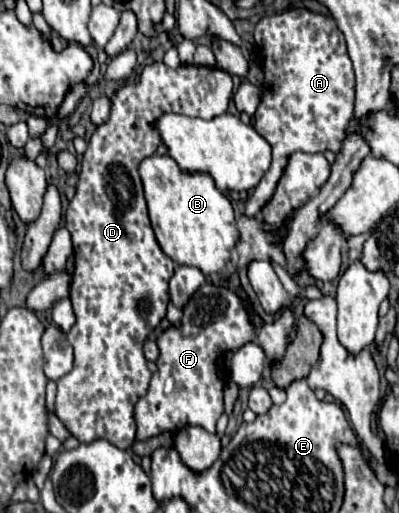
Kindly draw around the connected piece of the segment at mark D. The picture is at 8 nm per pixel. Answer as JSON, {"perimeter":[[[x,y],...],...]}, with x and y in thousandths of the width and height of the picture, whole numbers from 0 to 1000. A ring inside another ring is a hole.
{"perimeter":[[[411,121],[371,125],[356,136],[346,164],[306,168],[286,195],[271,238],[241,250],[231,261],[221,288],[206,304],[206,331],[190,366],[190,382],[180,386],[165,409],[160,441],[180,456],[185,476],[185,534],[175,558],[175,585],[190,612],[190,632],[170,647],[170,667],[185,678],[185,717],[145,741],[140,768],[140,811],[155,819],[165,838],[195,854],[201,862],[231,862],[241,854],[266,854],[276,865],[321,877],[336,862],[336,807],[331,795],[351,772],[366,768],[376,745],[376,721],[366,717],[366,698],[356,690],[361,659],[396,635],[396,628],[416,616],[416,596],[426,589],[421,577],[421,546],[436,530],[436,511],[401,487],[381,441],[371,429],[368,396],[358,363],[346,343],[346,320],[366,304],[381,304],[391,288],[406,281],[396,253],[386,253],[386,238],[416,218],[476,222],[526,234],[571,214],[581,191],[581,148],[571,140],[516,129],[451,127],[431,136]],[[306,320],[321,347],[336,359],[336,382],[326,390],[326,405],[306,413],[291,409],[291,386],[281,382],[281,363],[266,351],[271,324]]]}

